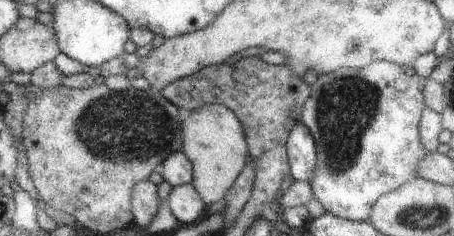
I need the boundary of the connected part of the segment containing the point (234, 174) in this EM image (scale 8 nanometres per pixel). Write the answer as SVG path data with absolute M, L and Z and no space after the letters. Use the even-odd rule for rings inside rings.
M210 104L202 106L200 110L186 112L184 121L184 151L194 164L194 186L206 202L210 205L224 201L226 194L230 194L242 172L250 165L250 140L246 132L245 123L238 114L228 106L222 104Z

